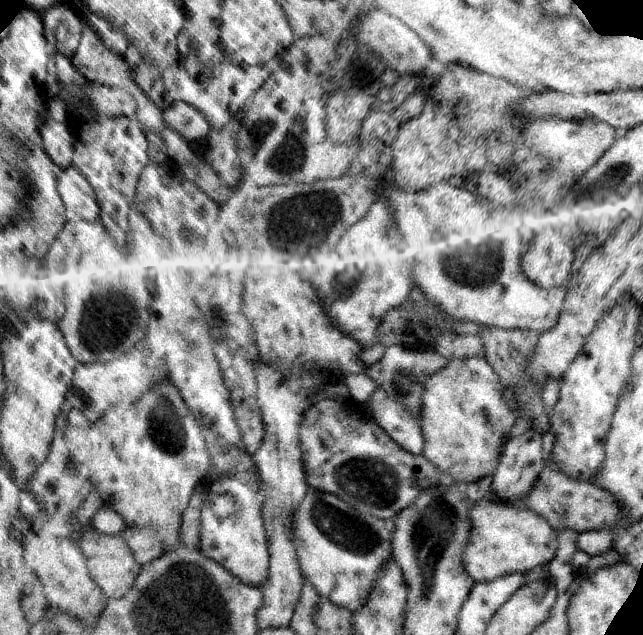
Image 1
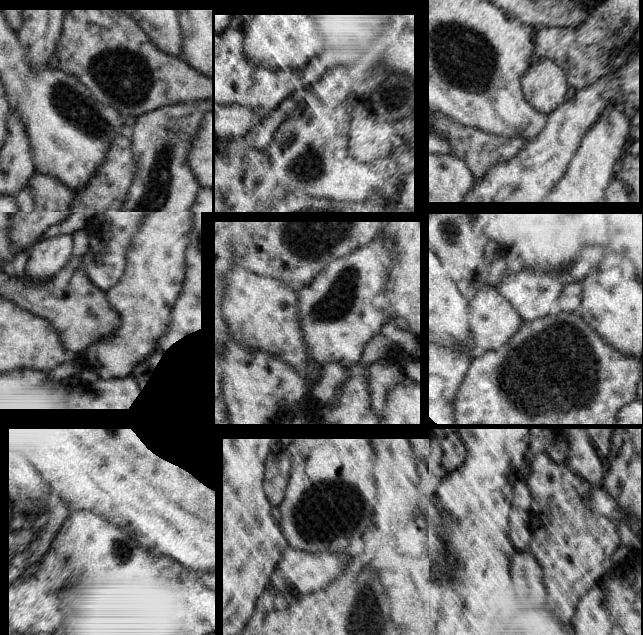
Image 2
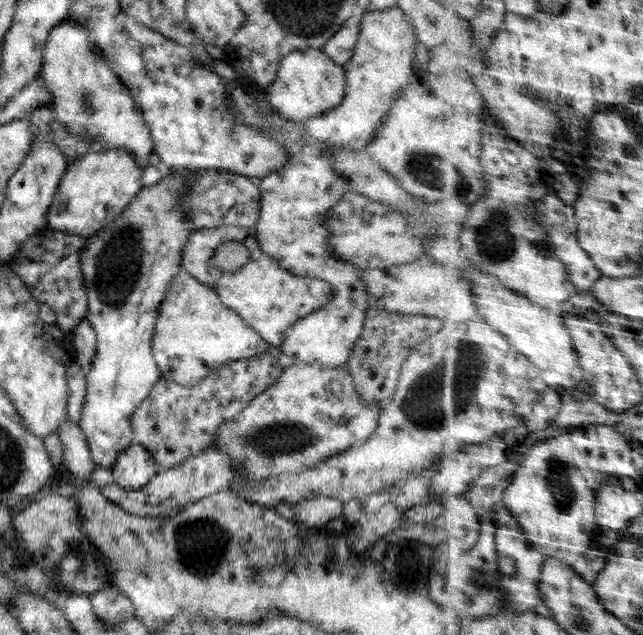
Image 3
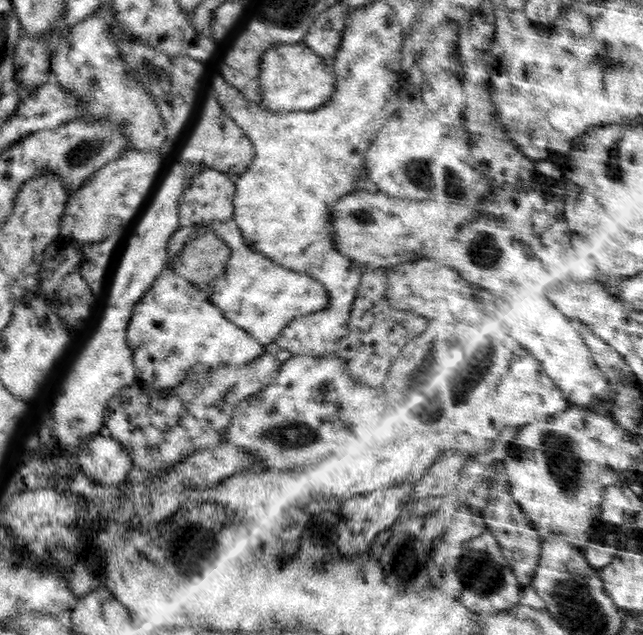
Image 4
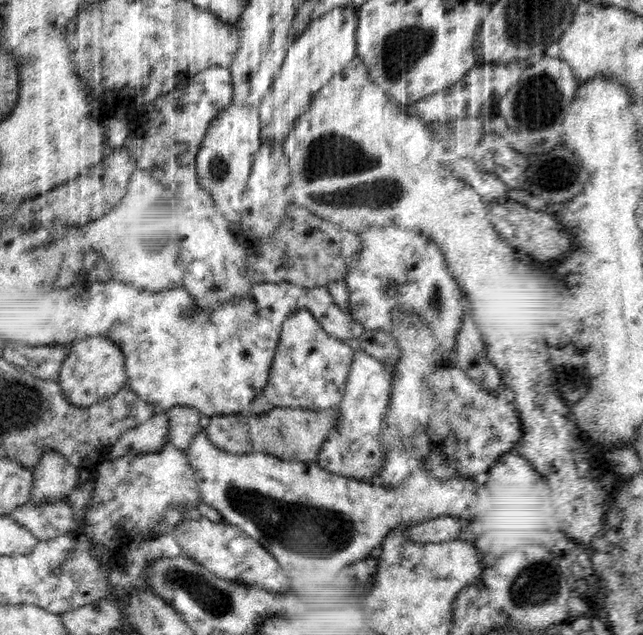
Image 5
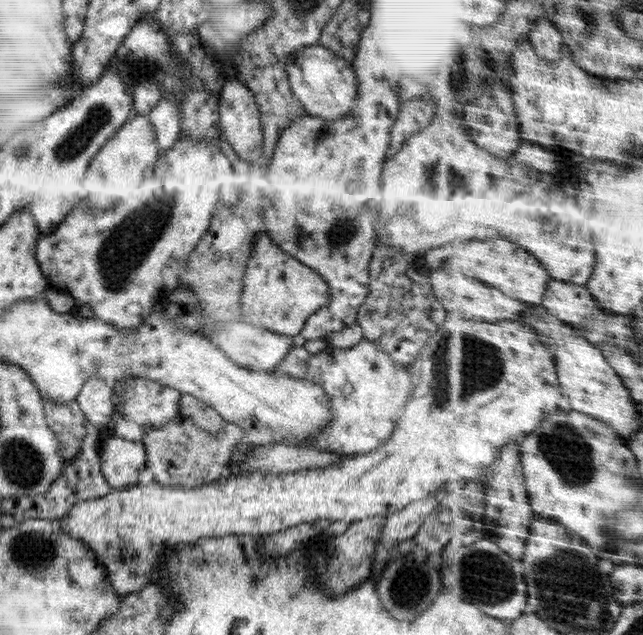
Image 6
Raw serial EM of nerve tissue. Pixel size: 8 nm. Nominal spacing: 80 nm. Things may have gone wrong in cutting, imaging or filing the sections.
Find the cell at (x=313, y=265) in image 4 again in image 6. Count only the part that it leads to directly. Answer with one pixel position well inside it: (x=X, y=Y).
(x=312, y=156)

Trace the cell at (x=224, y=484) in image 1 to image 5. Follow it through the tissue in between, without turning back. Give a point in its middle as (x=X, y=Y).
(x=107, y=374)

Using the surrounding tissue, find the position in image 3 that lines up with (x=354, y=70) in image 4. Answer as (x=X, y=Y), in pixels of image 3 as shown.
(x=370, y=72)

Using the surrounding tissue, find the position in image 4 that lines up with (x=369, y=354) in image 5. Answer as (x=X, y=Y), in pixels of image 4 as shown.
(x=263, y=355)

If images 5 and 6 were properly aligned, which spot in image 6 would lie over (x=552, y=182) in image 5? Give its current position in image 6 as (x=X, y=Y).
(x=405, y=574)

